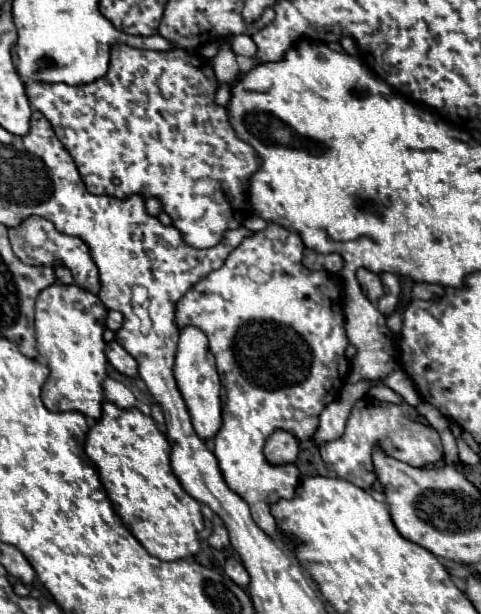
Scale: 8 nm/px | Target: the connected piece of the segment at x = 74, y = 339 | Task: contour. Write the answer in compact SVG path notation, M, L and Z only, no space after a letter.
M54 283L38 295L34 329L38 343L37 360L50 369L50 377L42 387L42 401L48 411L76 411L98 419L102 415L102 381L106 379L104 355L104 319L106 307L90 291L78 285Z

